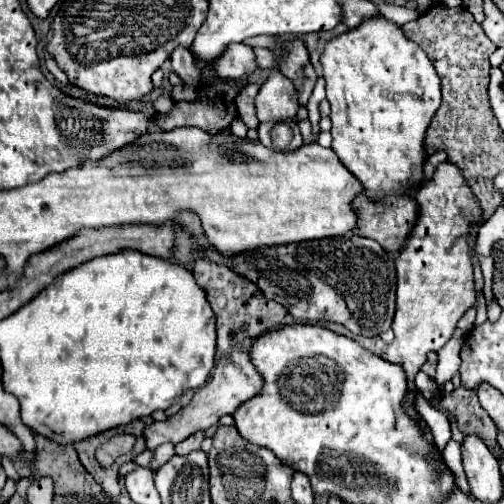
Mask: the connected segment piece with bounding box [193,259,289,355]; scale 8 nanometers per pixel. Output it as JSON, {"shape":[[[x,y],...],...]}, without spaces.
{"shape":[[[197,259],[193,263],[193,277],[197,285],[207,293],[207,301],[217,319],[217,351],[221,355],[239,349],[247,341],[259,337],[261,333],[281,329],[289,319],[289,311],[279,305],[277,301],[267,299],[255,283],[245,279],[243,275],[235,273],[227,265],[213,263],[209,259]]]}

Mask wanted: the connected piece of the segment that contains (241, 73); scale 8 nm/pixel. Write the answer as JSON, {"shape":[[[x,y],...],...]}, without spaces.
{"shape":[[[231,45],[231,49],[227,49],[227,53],[223,53],[215,63],[215,71],[223,79],[243,79],[253,75],[257,69],[255,51],[247,45]]]}

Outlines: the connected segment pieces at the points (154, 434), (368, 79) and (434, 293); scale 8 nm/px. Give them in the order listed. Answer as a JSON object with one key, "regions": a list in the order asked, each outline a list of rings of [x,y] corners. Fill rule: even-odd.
{"regions":[[[[249,351],[231,353],[229,357],[217,361],[215,369],[211,371],[211,379],[207,381],[205,387],[197,389],[197,393],[193,395],[193,399],[191,399],[191,403],[187,407],[183,407],[179,413],[171,415],[165,421],[153,421],[151,425],[145,427],[147,449],[157,449],[161,443],[167,443],[167,441],[181,443],[189,435],[193,435],[197,431],[205,431],[205,429],[217,425],[223,415],[233,413],[245,401],[257,397],[261,393],[261,389],[263,389],[263,377],[259,377],[259,371],[253,367]]],[[[375,17],[375,21],[363,21],[363,25],[329,41],[321,55],[321,65],[323,79],[327,81],[327,101],[331,103],[331,147],[341,157],[341,163],[359,179],[363,193],[373,201],[381,201],[391,193],[411,195],[413,187],[423,179],[423,163],[427,157],[423,145],[425,131],[441,105],[439,77],[423,49],[407,41],[395,23]]],[[[449,161],[437,165],[431,179],[425,179],[415,191],[419,205],[417,221],[395,259],[397,269],[397,311],[393,319],[395,341],[385,357],[405,369],[409,389],[415,389],[413,377],[427,361],[429,351],[441,349],[453,335],[457,321],[475,303],[473,263],[469,255],[469,235],[483,221],[479,199],[469,189],[461,169]]]]}

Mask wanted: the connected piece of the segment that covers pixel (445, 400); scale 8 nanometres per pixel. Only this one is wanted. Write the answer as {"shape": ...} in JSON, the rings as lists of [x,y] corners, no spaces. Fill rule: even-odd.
{"shape":[[[457,387],[451,395],[441,397],[441,407],[445,407],[447,411],[451,411],[457,417],[459,429],[465,435],[475,433],[475,435],[483,437],[483,441],[491,447],[491,451],[495,455],[499,455],[497,441],[495,441],[497,427],[493,425],[491,417],[487,413],[483,413],[483,409],[481,409],[481,405],[479,405],[473,389]]]}

